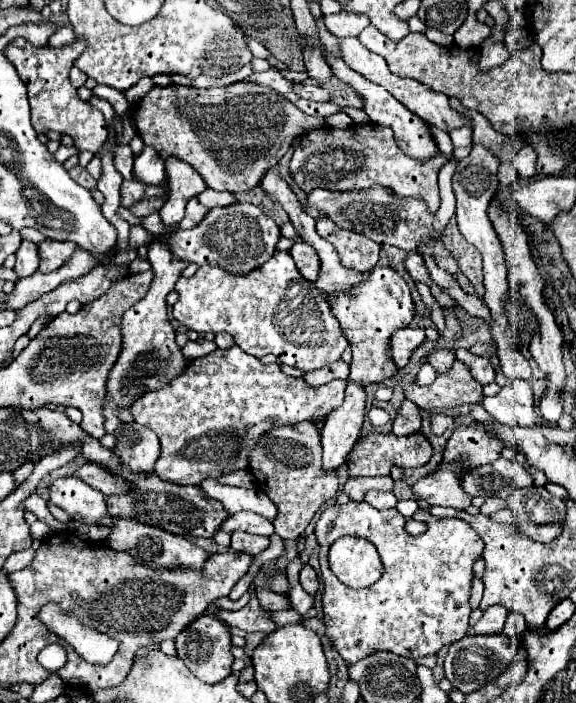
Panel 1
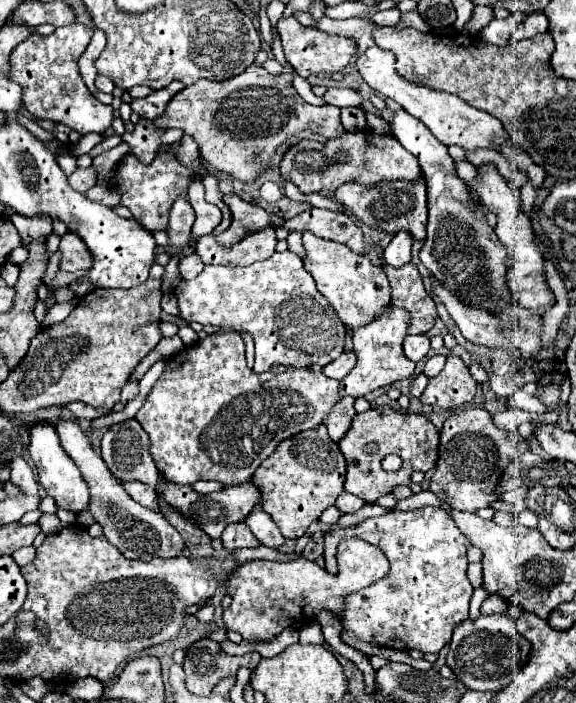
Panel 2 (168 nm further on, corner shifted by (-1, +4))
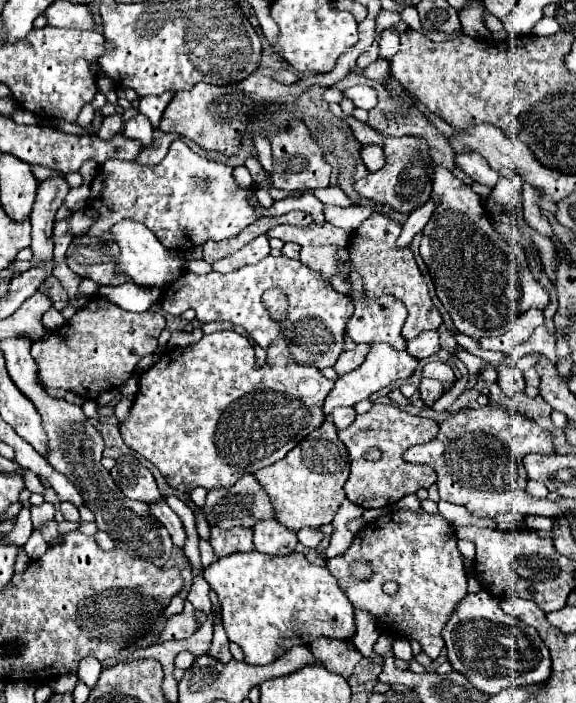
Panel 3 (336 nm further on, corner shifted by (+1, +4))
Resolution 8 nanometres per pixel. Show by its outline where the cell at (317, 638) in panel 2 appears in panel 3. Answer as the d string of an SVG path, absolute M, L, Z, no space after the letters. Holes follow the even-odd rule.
M316 638L316 640L312 640L310 652L318 660L322 660L322 664L326 664L326 668L332 668L334 672L342 674L344 678L350 676L352 668L363 658L352 642L336 640L336 638Z

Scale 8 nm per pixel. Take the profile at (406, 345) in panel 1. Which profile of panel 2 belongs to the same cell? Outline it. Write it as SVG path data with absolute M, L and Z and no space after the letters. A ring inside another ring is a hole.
M426 334L406 336L406 340L404 340L404 354L410 360L414 360L414 362L422 360L428 354L428 350L430 350L430 338Z

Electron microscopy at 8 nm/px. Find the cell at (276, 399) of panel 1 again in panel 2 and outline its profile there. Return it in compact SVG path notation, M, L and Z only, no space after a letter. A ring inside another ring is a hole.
M218 332L168 358L166 370L148 392L136 420L146 430L150 438L150 454L168 482L194 484L196 480L216 480L224 486L232 486L246 482L254 470L274 454L282 440L322 424L332 406L340 400L338 388L338 380L326 378L322 372L312 372L310 368L288 368L286 372L260 382L258 374L246 366L240 334Z

